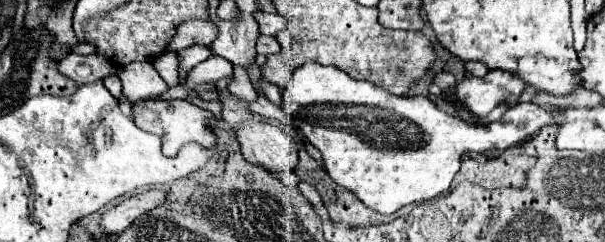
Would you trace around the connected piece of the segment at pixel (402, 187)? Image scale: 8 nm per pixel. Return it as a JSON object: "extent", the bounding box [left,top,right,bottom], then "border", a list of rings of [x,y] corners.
{"extent":[282,61,552,215],"border":[[[306,61],[300,65],[292,75],[290,85],[282,91],[282,97],[284,109],[292,117],[298,117],[302,133],[314,147],[320,149],[330,179],[352,191],[364,205],[384,215],[390,215],[404,205],[444,195],[450,189],[454,175],[460,171],[462,155],[470,151],[506,151],[552,123],[550,111],[532,101],[510,107],[500,121],[490,125],[466,123],[464,119],[438,109],[428,97],[400,97],[374,83],[356,81],[342,69],[334,65],[320,65],[318,61]]]}

